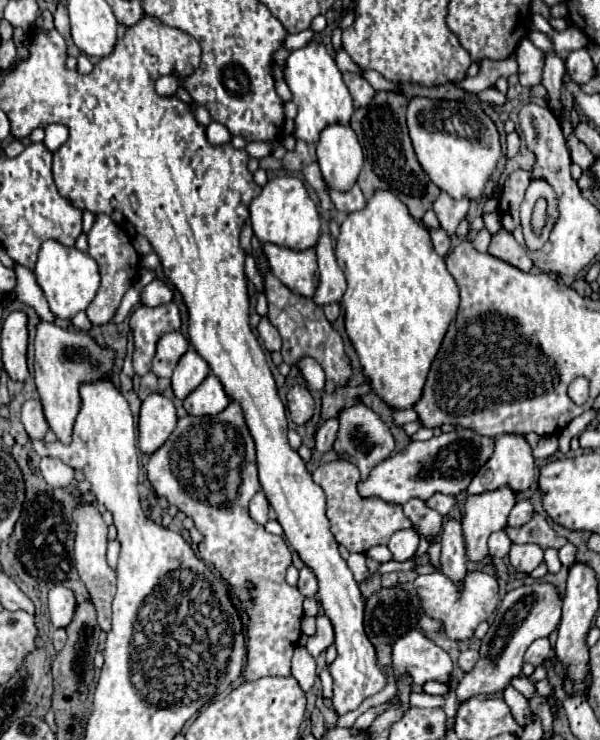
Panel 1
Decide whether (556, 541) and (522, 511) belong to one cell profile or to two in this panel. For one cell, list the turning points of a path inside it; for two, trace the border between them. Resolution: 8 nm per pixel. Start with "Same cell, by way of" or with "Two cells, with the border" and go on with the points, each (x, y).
Two cells, with the border (507, 526), (513, 528), (522, 527), (522, 525), (525, 525), (526, 523), (528, 523), (528, 521), (530, 521), (530, 519), (532, 519), (537, 510)

